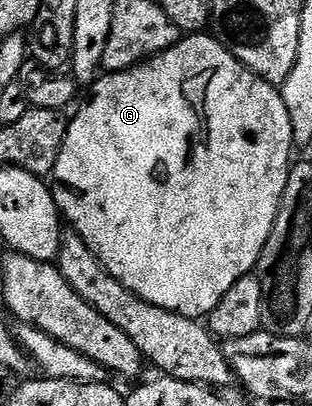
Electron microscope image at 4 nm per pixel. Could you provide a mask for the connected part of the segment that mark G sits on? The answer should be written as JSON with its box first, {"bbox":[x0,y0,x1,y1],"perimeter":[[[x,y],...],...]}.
{"bbox":[52,32,295,320],"perimeter":[[[206,32],[191,33],[189,36],[179,37],[175,46],[168,48],[162,54],[155,54],[153,58],[148,58],[144,62],[139,62],[138,65],[133,66],[130,70],[116,70],[103,73],[101,77],[89,87],[89,90],[91,89],[90,99],[75,112],[74,119],[72,117],[69,119],[66,135],[64,136],[64,144],[60,148],[60,156],[56,160],[52,175],[53,181],[58,181],[56,184],[53,183],[52,189],[54,192],[54,203],[58,205],[59,215],[65,219],[69,229],[73,231],[73,233],[82,237],[84,244],[98,257],[99,264],[101,264],[121,286],[131,290],[140,301],[147,302],[148,304],[156,304],[156,308],[164,308],[168,312],[176,312],[180,316],[193,318],[195,320],[202,320],[209,316],[216,308],[216,304],[220,304],[224,292],[228,292],[228,288],[232,288],[232,284],[236,284],[236,280],[240,280],[245,274],[251,273],[251,271],[257,267],[258,258],[262,254],[264,244],[268,240],[268,236],[274,227],[278,209],[282,206],[282,197],[286,191],[290,167],[292,165],[290,150],[293,151],[295,149],[292,123],[288,118],[288,110],[284,108],[281,89],[274,86],[271,82],[265,82],[260,76],[256,76],[247,66],[242,65],[225,45],[221,46],[216,39],[209,38],[207,34]]]}

